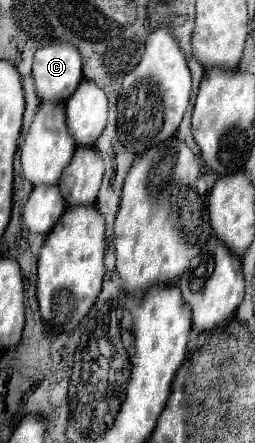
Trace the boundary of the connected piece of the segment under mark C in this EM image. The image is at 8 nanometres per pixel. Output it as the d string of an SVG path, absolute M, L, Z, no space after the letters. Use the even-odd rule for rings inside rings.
M69 42L39 48L33 60L33 78L41 100L67 102L83 80L77 48Z

